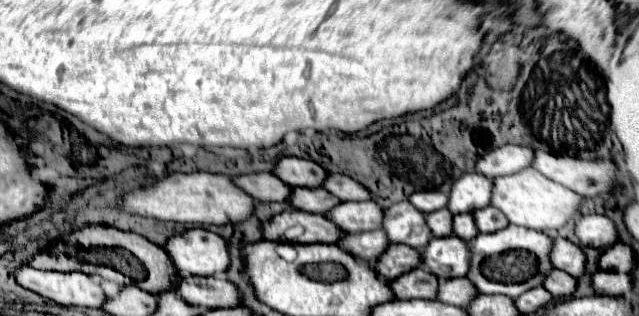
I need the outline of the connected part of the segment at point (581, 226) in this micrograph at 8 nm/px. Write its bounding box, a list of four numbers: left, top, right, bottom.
[574,214,616,248]

